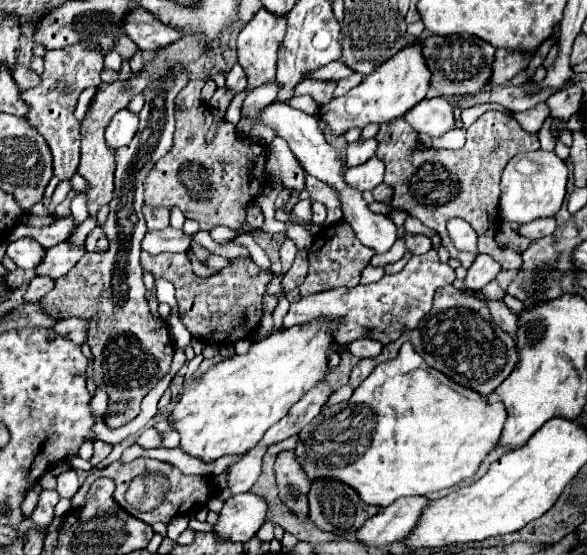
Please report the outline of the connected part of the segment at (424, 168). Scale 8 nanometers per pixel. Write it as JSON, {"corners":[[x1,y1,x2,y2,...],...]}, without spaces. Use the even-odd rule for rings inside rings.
{"corners":[[486,111,478,121,468,127,466,145,458,151,422,147,420,135,410,129,410,125,402,117,380,125,376,139,376,157,382,159,386,165,384,183,394,189,394,197,388,201,390,207,402,209,408,215,420,219,426,227,434,229,442,237,442,245,448,249,450,257,458,259,464,269,472,265,476,255,460,253,454,249,446,231,446,221,450,217,462,217,476,229,478,253,494,257,502,265,502,269,522,269,522,255,512,249,500,247,494,239,500,225,500,173,506,161,510,161,516,153,540,149,538,135,524,131,520,123,510,115,504,115,500,111]]}

